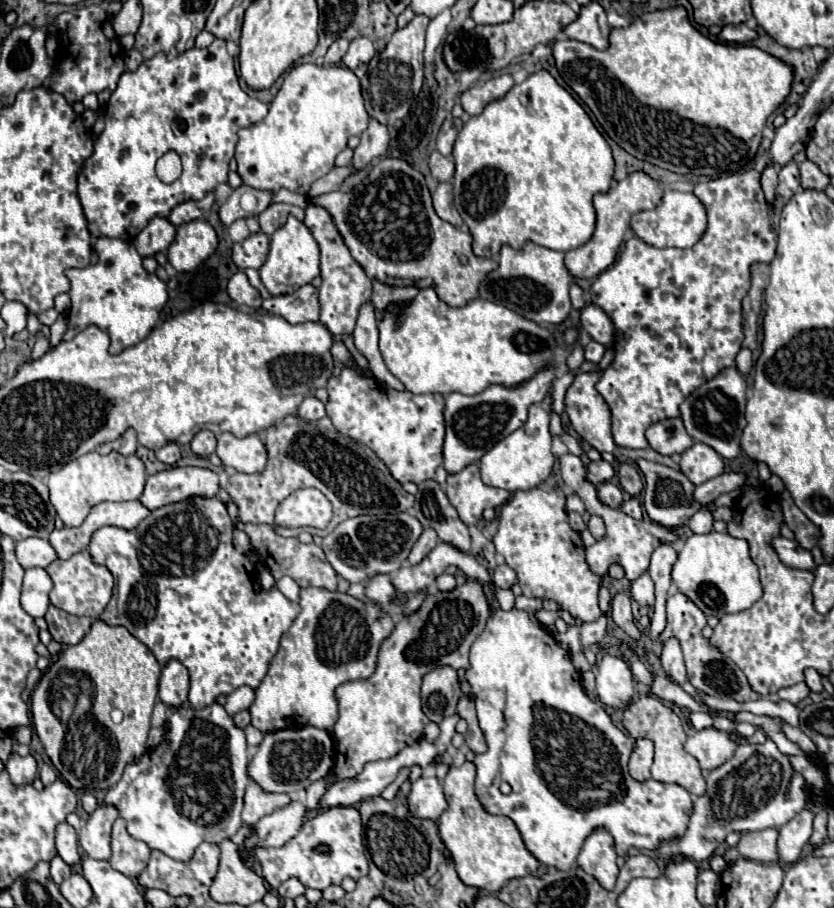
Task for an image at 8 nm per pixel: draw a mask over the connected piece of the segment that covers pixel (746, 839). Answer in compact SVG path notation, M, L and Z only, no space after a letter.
M776 829L742 833L738 845L736 847L728 847L724 851L724 859L726 859L726 863L734 863L738 859L766 863L766 865L768 863L778 863L776 839L778 839L778 831Z

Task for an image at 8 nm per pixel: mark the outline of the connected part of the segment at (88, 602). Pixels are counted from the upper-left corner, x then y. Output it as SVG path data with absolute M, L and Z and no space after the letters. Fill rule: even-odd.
M88 551L76 553L70 559L56 559L46 567L46 573L50 575L54 589L50 591L50 603L58 609L64 609L70 615L78 617L98 617L104 607L108 605L114 589L114 577L104 565L96 565L90 559Z

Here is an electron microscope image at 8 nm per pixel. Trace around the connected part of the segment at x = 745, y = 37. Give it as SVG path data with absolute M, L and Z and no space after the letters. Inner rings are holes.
M746 23L740 25L726 25L720 33L718 39L722 39L724 43L736 43L736 45L746 45L750 41L754 41L758 35L754 29L746 27Z

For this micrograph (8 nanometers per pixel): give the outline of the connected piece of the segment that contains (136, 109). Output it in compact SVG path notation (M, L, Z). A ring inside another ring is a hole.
M214 39L206 49L188 49L176 59L166 59L164 53L158 53L142 61L134 73L126 71L102 111L106 125L94 141L94 153L84 161L78 173L78 197L92 237L118 237L132 243L150 219L168 217L178 203L202 199L206 193L214 191L218 183L228 181L228 163L234 157L238 129L262 121L268 105L240 89L234 59L228 55L226 43ZM168 151L176 151L182 161L182 175L170 185L162 183L154 171L156 161Z

